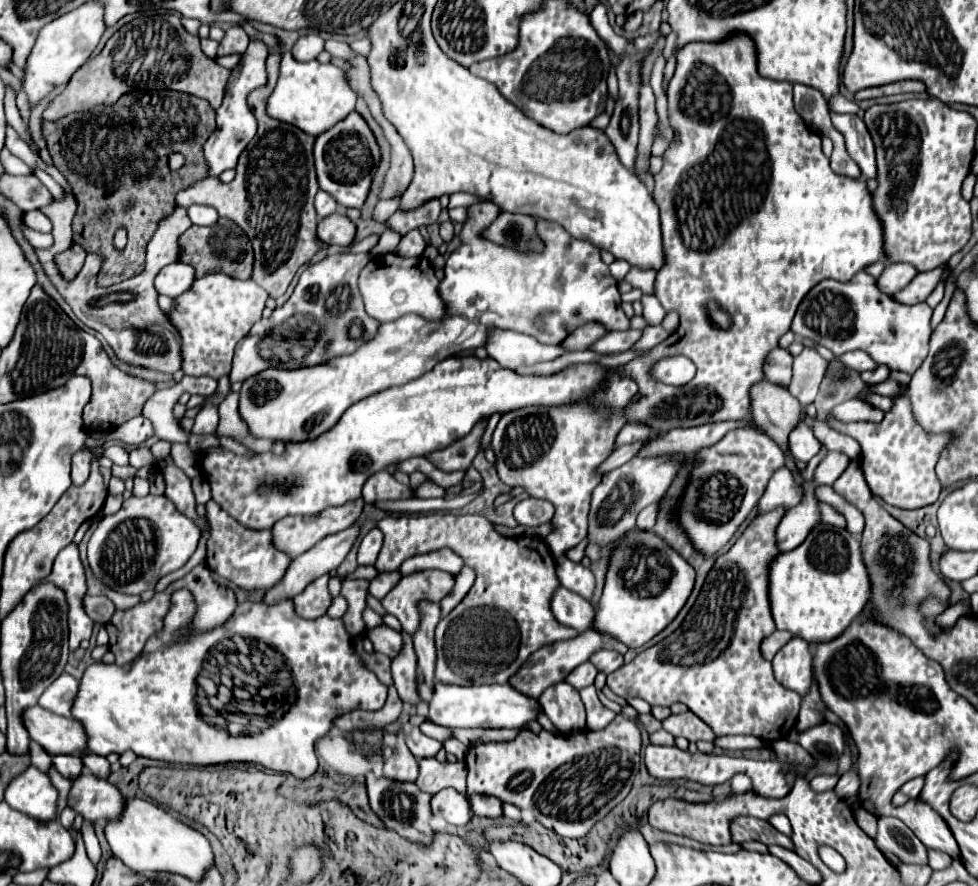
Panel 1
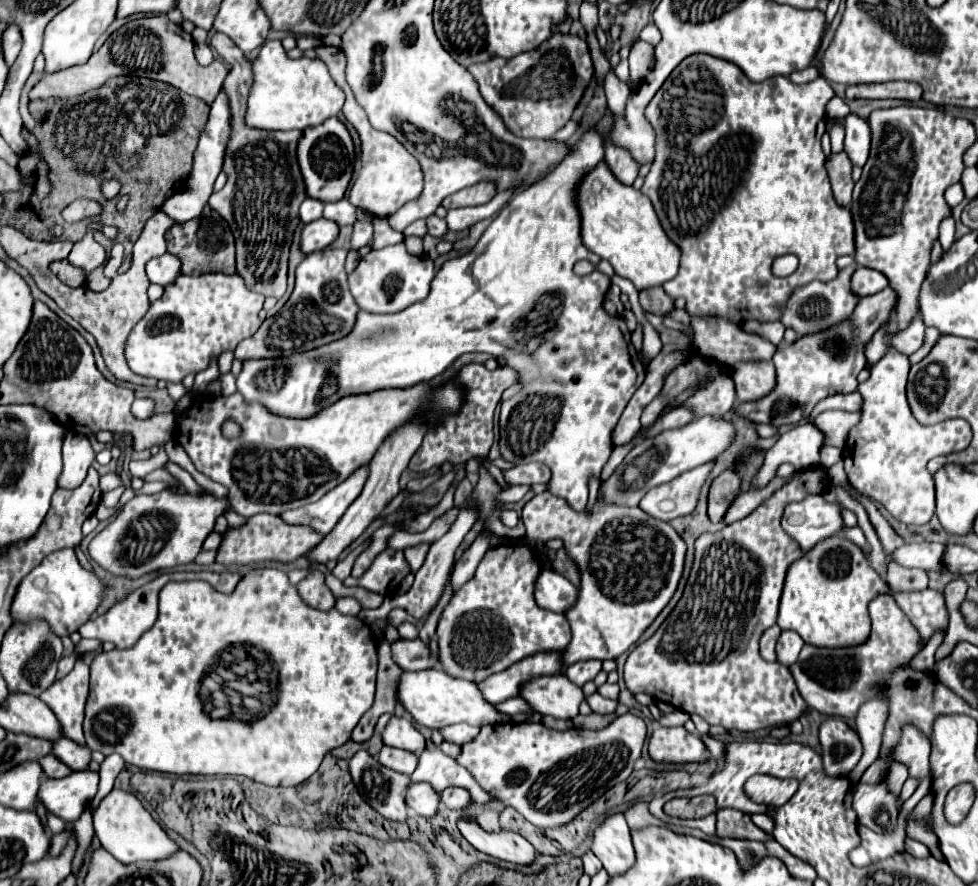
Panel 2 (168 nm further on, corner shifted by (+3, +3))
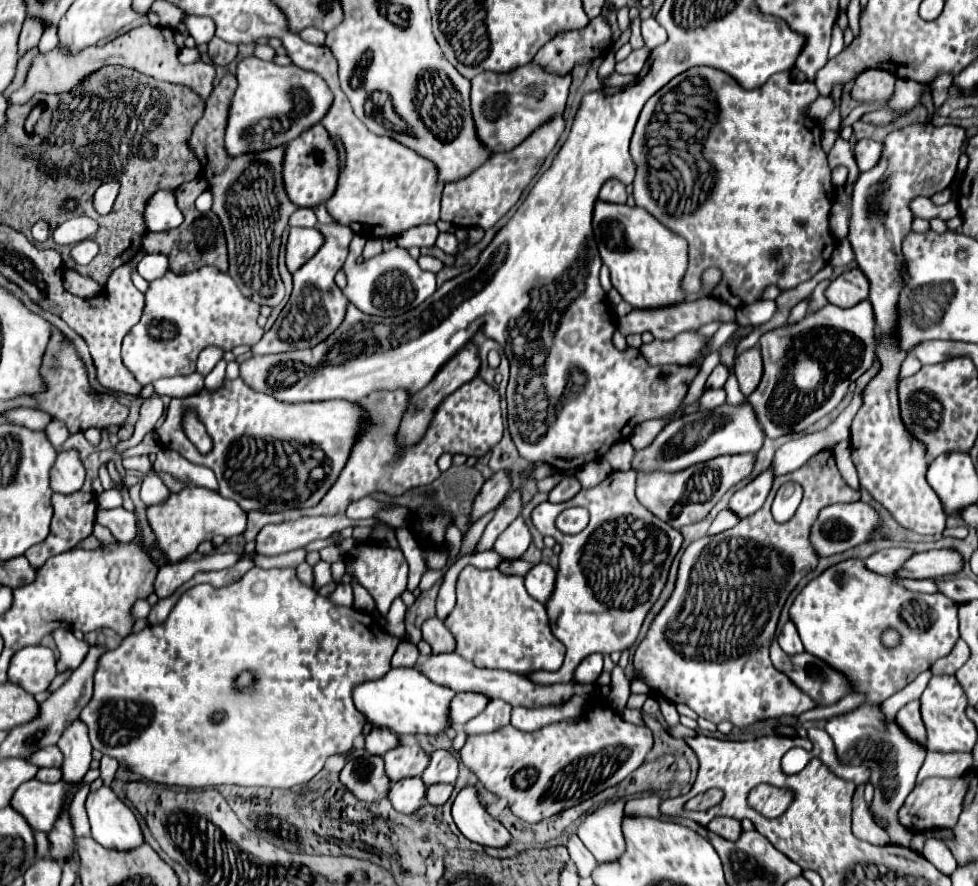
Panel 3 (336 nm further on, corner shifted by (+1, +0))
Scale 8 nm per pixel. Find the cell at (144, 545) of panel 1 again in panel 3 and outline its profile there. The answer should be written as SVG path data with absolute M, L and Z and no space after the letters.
M185 487L179 493L171 493L165 501L147 507L147 521L155 533L157 545L169 563L179 563L193 555L203 541L211 541L215 535L235 537L245 531L247 513L235 501L221 497L217 491L205 487Z

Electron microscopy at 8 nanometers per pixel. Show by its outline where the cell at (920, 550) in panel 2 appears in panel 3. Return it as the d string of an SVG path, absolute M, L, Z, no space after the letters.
M895 547L895 549L883 549L873 553L865 565L881 575L893 575L897 573L897 567L901 567L901 563L905 563L905 559L909 559L909 555L915 555L913 549L905 549L905 547Z

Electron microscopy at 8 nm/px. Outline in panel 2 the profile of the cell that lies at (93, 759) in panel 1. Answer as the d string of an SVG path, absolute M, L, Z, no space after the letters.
M59 738L53 742L51 754L57 756L63 764L67 764L71 770L85 770L91 762L91 750L87 746L73 744L73 740Z

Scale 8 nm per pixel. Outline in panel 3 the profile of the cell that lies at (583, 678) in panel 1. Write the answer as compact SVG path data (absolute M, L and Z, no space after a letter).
M599 653L589 655L581 661L581 665L575 671L575 681L577 683L595 683L597 677L601 675L603 669L603 657Z

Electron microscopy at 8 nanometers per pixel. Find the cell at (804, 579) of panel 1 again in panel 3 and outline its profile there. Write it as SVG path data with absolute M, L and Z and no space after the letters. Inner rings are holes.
M845 559L825 569L813 581L809 581L795 597L789 609L789 619L795 623L799 637L805 645L805 651L817 655L833 669L843 671L851 679L853 689L865 693L869 703L881 703L883 699L891 697L895 691L911 683L921 671L927 671L937 659L949 655L955 641L959 639L957 603L953 603L941 593L923 595L907 591L895 585L889 577L869 571L861 559ZM887 627L897 629L903 637L901 643L893 649L885 649L879 639Z

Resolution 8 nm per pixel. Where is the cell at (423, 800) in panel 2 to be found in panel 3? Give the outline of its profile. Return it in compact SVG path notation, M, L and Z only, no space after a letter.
M411 777L411 779L395 781L387 797L397 811L405 815L413 815L413 811L421 809L421 803L425 801L425 791L427 791L427 785L423 783L423 779Z

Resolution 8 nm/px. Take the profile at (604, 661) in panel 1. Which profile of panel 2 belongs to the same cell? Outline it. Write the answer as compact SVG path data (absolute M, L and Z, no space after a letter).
M543 492L525 504L523 524L527 528L527 538L535 538L535 540L561 538L567 556L575 562L581 574L577 600L571 608L565 610L565 618L571 626L571 642L563 652L563 670L579 660L589 660L589 658L607 660L607 658L621 656L631 644L637 642L643 630L657 618L657 614L665 608L665 604L671 600L673 592L677 590L683 572L685 542L673 526L669 526L663 520L655 520L647 516L639 506L629 508L629 506L607 504L603 502L599 492L593 510L587 514L587 510L575 512L567 504L567 500L553 496L551 492Z

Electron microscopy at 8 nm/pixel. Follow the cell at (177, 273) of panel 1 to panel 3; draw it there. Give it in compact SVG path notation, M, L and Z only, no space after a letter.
M159 253L145 255L145 259L141 259L141 263L137 265L137 271L147 281L159 279L161 275L165 275L165 271L169 271L169 259L165 259L165 255Z

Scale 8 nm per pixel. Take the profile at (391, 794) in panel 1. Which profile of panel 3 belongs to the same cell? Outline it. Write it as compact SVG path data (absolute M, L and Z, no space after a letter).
M361 755L349 759L341 771L341 783L361 801L377 803L387 797L391 779L385 775L383 757Z

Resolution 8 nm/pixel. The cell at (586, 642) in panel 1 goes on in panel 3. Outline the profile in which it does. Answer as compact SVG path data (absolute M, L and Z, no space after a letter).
M463 691L457 693L453 703L451 703L451 725L453 729L461 729L469 719L473 719L475 715L479 715L487 705L489 705L489 697L481 695L481 693L473 693L473 691Z

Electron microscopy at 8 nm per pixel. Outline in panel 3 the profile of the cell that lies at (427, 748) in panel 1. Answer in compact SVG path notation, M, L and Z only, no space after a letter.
M373 727L371 733L365 737L365 749L371 755L385 755L387 751L399 745L399 737L393 735L393 731L389 731L387 727Z

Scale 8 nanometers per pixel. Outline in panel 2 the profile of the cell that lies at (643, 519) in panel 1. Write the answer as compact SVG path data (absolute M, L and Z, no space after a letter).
M713 462L693 468L689 472L683 472L671 482L651 488L641 498L639 508L643 508L643 512L647 512L649 516L655 516L657 520L665 520L665 522L691 514L699 502L699 492L711 468L713 468Z

